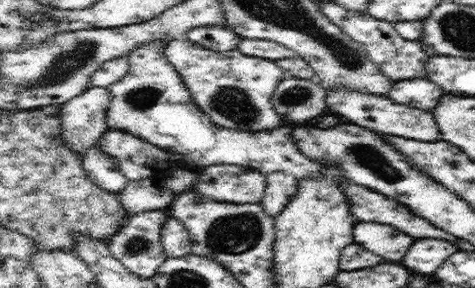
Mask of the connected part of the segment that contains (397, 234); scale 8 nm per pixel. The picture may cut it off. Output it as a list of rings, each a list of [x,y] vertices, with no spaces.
[[[362,221],[356,227],[356,241],[390,262],[402,263],[415,239],[397,226],[375,221]]]

